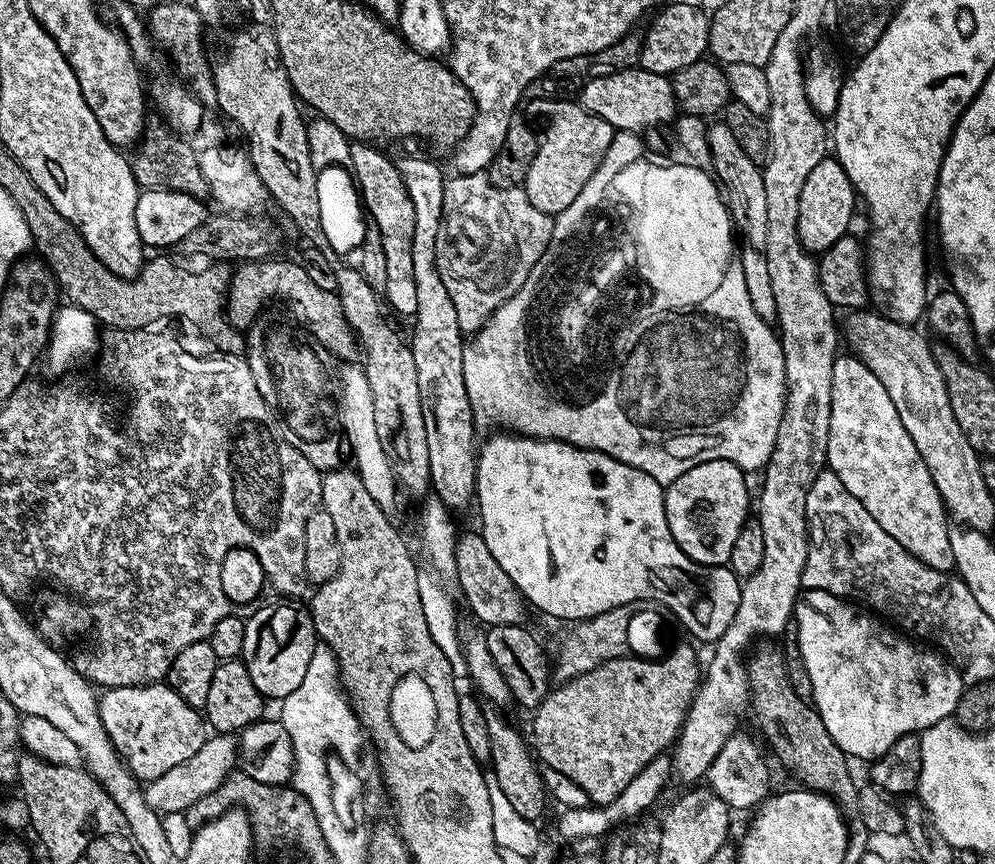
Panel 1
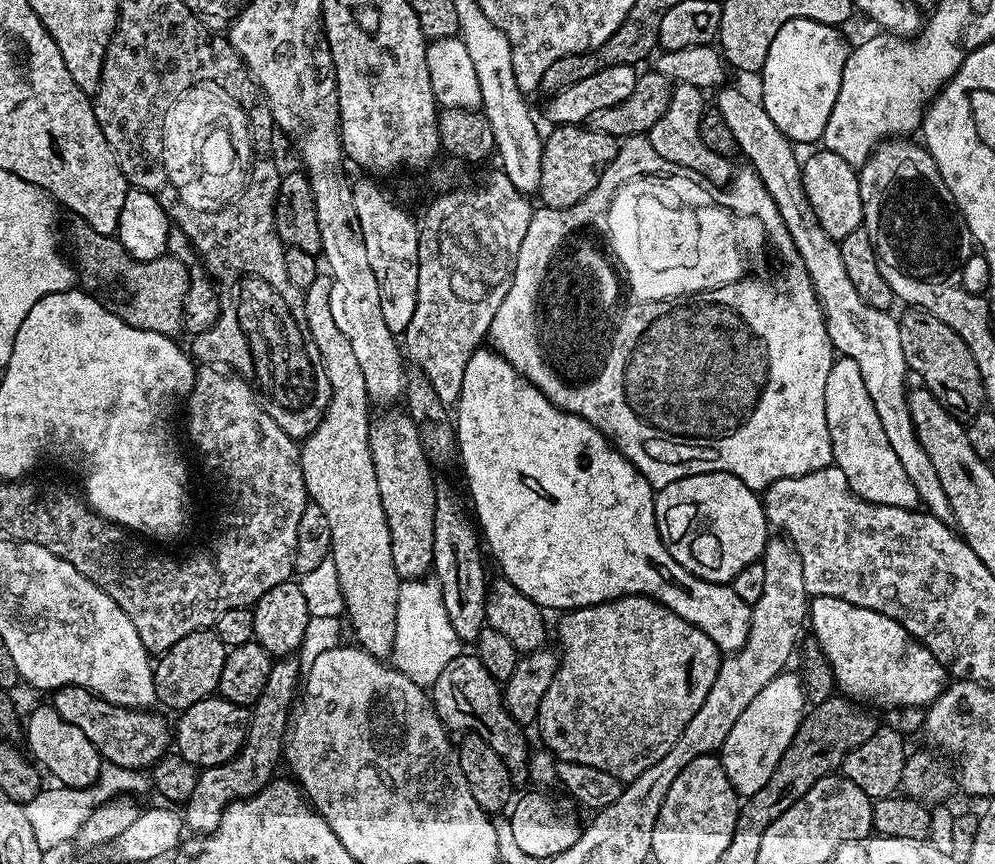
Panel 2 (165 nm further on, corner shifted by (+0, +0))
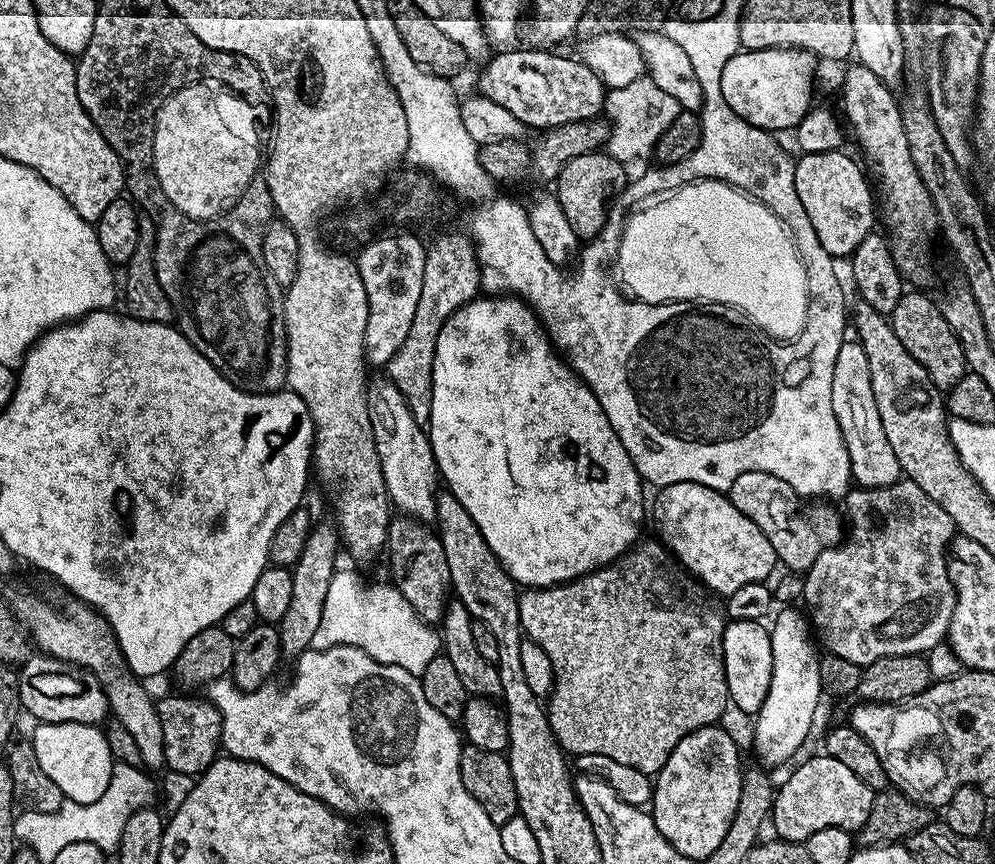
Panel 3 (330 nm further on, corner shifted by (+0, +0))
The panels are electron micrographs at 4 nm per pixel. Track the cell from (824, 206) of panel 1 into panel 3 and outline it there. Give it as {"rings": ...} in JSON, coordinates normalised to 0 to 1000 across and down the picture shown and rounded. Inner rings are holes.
{"rings":[[[809,176],[799,186],[798,216],[803,233],[810,243],[827,288],[836,297],[855,297],[856,291],[878,266],[882,241],[878,235],[878,218],[872,214],[873,205],[848,177]]]}

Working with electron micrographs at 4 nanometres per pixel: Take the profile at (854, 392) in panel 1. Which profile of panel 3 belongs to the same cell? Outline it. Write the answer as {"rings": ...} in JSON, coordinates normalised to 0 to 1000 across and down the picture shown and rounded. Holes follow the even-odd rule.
{"rings":[[[859,391],[849,392],[842,406],[842,419],[836,421],[836,473],[850,512],[850,525],[854,525],[856,556],[866,565],[881,565],[906,554],[903,530],[898,530],[898,520],[890,507],[890,498],[886,498],[886,484],[882,484],[882,465],[878,465],[878,447],[874,447],[874,414],[870,414],[870,405]]]}

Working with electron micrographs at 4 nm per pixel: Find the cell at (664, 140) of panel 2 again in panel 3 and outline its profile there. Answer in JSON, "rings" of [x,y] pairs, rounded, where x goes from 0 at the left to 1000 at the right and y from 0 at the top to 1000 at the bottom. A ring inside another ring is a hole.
{"rings":[[[650,87],[642,88],[637,95],[629,95],[629,100],[624,102],[614,103],[607,112],[605,128],[611,150],[609,175],[624,188],[639,185],[642,181],[654,182],[665,150],[669,150],[684,128],[682,118],[673,113],[673,109],[669,109],[669,104]]]}

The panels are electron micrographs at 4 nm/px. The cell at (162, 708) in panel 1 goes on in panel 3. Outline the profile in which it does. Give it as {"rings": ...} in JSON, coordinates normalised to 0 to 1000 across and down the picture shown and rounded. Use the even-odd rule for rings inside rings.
{"rings":[[[33,757],[19,774],[18,781],[20,784],[20,817],[25,825],[29,824],[33,829],[33,834],[45,838],[95,838],[101,840],[110,832],[111,821],[104,794],[99,785],[85,773],[56,764],[52,759]]]}

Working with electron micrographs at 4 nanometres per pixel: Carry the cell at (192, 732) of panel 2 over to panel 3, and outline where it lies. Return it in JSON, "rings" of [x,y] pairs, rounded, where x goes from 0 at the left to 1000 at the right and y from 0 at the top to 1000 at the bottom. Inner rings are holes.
{"rings":[[[165,806],[157,810],[157,825],[163,836],[166,885],[172,892],[200,899],[218,878],[223,866],[221,855],[225,833],[220,822],[205,808],[196,810],[193,806]]]}

